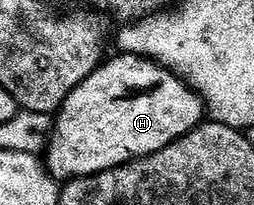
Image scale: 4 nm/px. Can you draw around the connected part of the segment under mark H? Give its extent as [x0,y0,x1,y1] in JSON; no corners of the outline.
[45,56,204,183]

